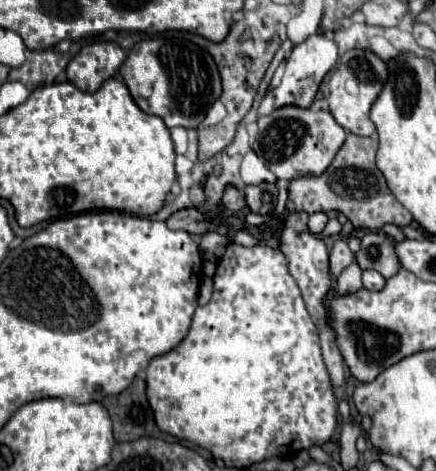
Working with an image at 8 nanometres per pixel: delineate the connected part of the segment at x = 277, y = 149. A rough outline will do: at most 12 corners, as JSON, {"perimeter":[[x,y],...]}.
{"perimeter":[[325,112],[259,118],[253,150],[281,180],[319,176],[345,142]]}

